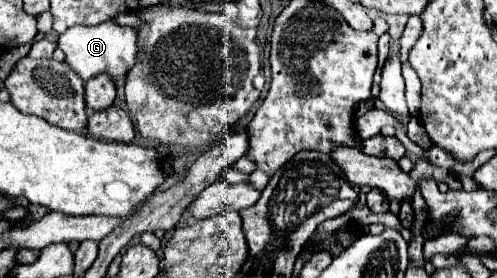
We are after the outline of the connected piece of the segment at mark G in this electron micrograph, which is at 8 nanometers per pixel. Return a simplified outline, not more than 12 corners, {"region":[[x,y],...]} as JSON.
{"region":[[113,20],[57,40],[83,80],[115,80],[137,58],[137,32]]}

